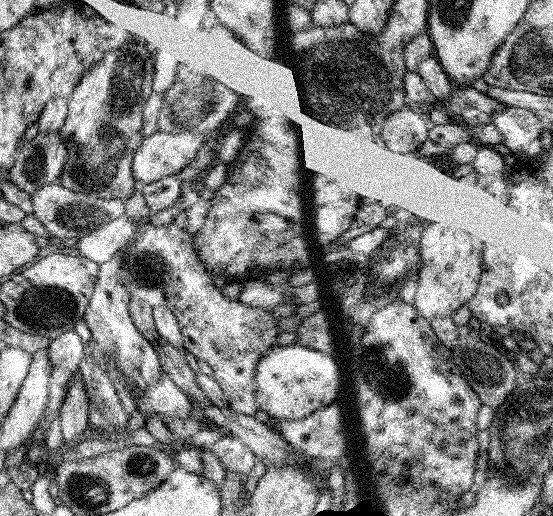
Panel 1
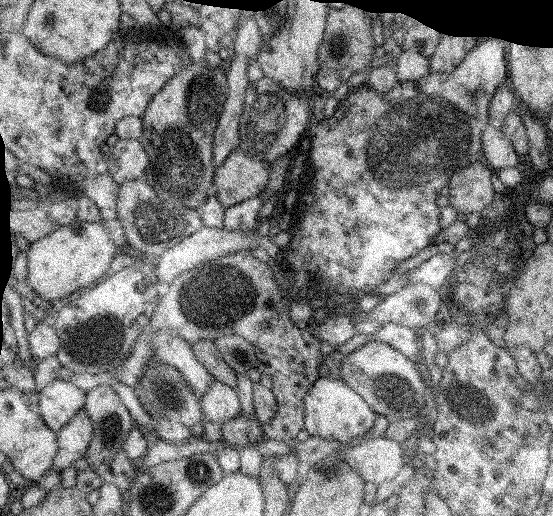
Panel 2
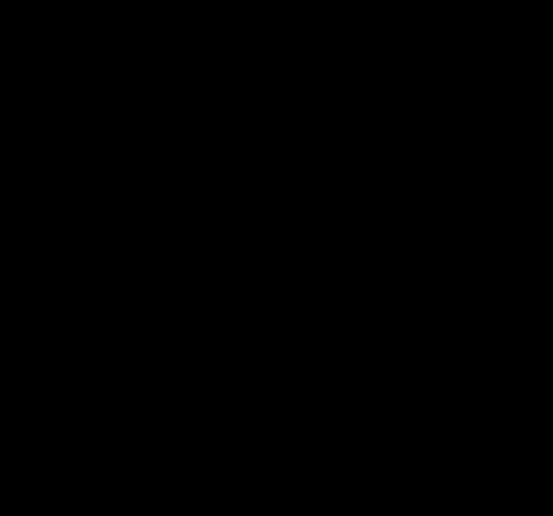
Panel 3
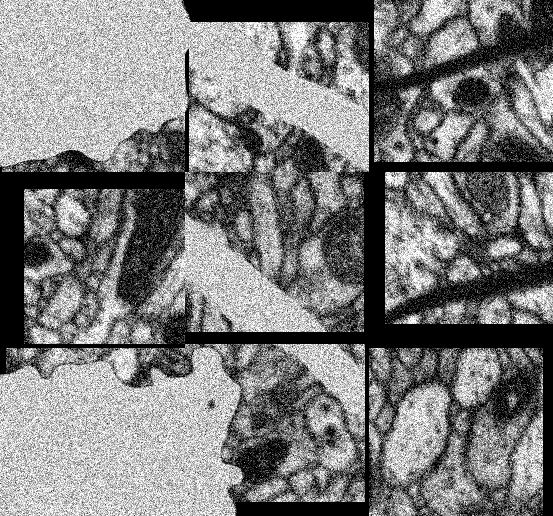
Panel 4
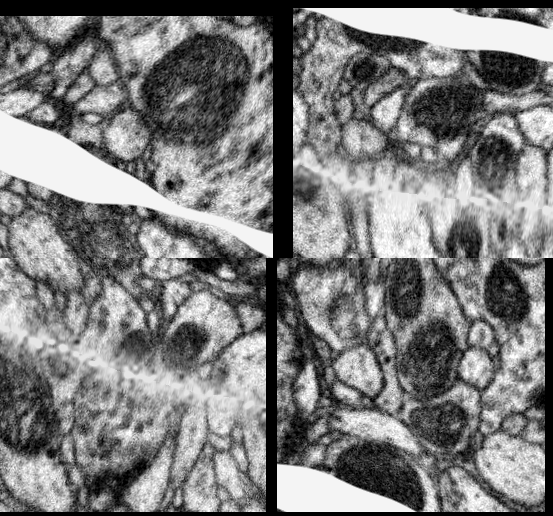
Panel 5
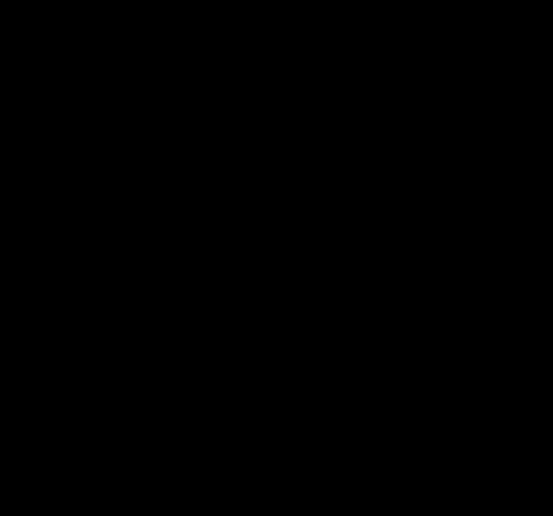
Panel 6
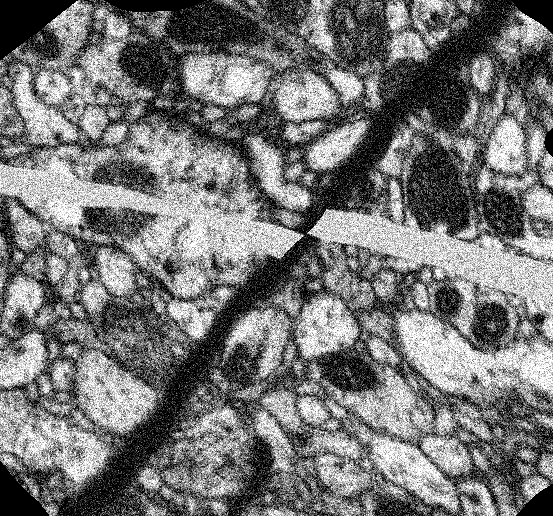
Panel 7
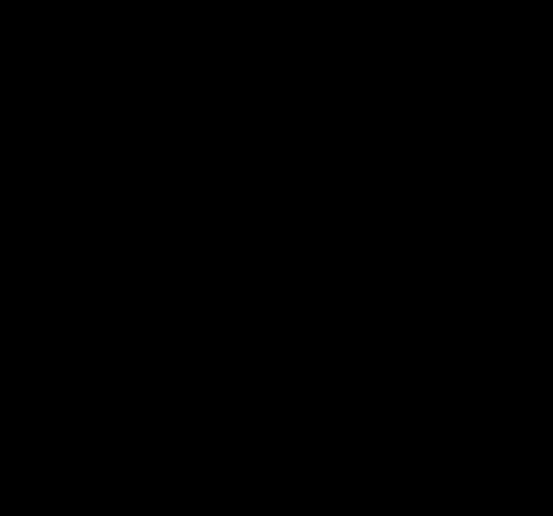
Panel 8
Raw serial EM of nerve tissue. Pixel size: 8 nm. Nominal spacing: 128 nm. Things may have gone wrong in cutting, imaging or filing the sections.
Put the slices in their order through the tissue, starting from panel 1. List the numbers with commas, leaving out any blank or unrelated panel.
1, 2, 5, 7, 4

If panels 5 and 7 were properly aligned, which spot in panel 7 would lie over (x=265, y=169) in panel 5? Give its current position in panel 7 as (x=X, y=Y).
(x=237, y=200)

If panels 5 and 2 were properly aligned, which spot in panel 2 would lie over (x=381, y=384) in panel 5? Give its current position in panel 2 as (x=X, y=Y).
(x=223, y=182)

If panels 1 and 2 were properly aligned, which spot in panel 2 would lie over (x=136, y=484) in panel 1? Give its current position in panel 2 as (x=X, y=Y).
(x=190, y=495)

